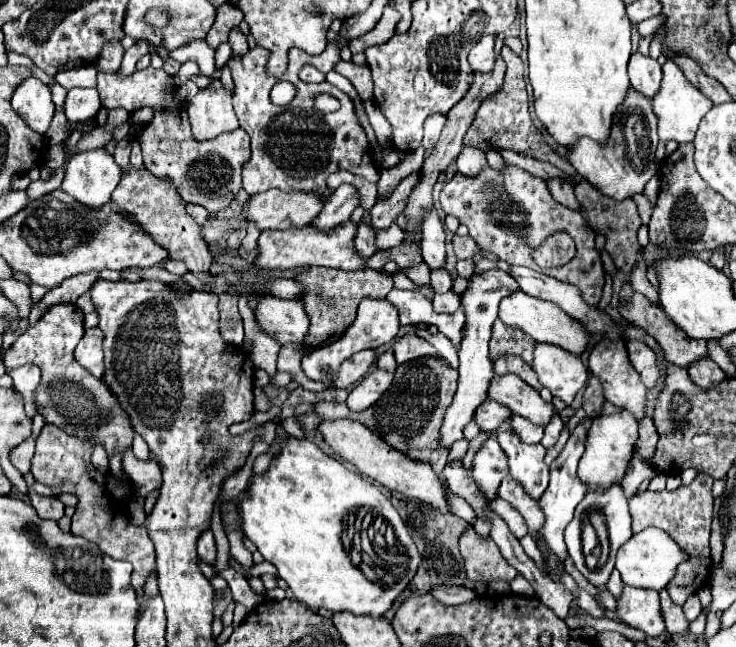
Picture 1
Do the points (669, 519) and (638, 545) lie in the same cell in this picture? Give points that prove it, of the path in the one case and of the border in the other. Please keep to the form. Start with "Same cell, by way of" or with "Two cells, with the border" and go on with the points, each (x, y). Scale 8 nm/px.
Two cells, with the border (632, 533), (642, 532), (648, 527), (660, 528), (667, 532), (685, 551), (686, 561), (678, 567), (677, 574), (669, 582), (667, 589)

